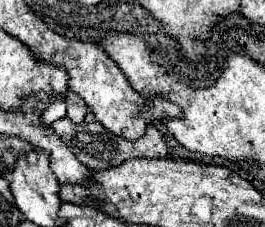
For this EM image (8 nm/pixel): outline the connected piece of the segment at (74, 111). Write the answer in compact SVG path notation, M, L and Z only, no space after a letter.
M69 93L69 103L67 103L67 117L85 117L85 103L77 99L77 95Z

